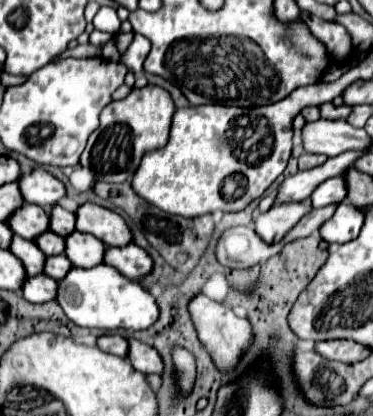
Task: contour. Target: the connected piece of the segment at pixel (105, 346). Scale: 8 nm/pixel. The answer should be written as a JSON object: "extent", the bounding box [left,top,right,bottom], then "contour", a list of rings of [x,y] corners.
{"extent":[97,335,129,359],"contour":[[[103,335],[103,337],[99,337],[97,345],[99,345],[101,351],[111,353],[111,355],[119,355],[119,357],[123,357],[123,359],[125,359],[127,353],[129,353],[129,343],[127,343],[127,339],[123,339],[121,335]]]}

